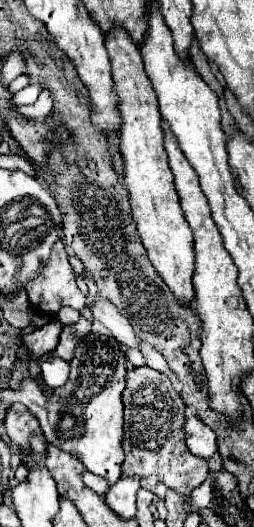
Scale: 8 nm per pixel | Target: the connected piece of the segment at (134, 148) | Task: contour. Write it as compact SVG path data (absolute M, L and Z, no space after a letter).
M113 29L105 39L105 47L111 57L111 75L115 81L115 89L119 93L119 113L123 117L123 127L121 127L121 151L125 157L123 181L127 183L133 221L137 225L137 233L141 237L149 261L153 263L159 277L163 277L173 297L181 305L189 307L195 297L191 283L195 269L193 233L187 219L183 217L167 161L167 151L163 147L163 129L161 129L161 113L157 107L157 95L143 69L143 59L139 49L135 49L135 45L131 45L131 39L127 39L125 35L127 33L123 33L121 29Z

